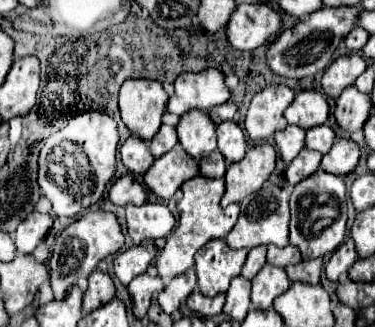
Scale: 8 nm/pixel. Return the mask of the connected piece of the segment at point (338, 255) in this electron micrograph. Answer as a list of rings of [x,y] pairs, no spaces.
[[[353,239],[343,241],[337,251],[333,251],[333,255],[329,257],[327,265],[325,265],[325,275],[329,281],[337,281],[343,273],[347,273],[347,269],[357,261],[357,251],[355,251],[355,243]]]

